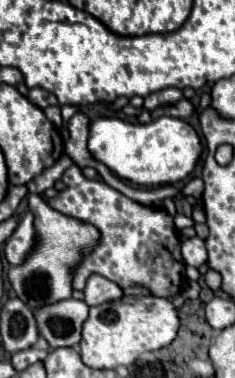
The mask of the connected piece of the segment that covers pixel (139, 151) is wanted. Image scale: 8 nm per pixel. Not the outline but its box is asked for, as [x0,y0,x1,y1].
[87,117,201,187]

